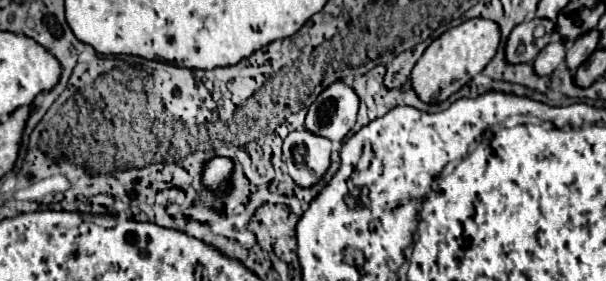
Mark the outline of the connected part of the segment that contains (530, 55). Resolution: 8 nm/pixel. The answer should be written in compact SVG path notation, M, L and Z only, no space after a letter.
M532 18L518 24L506 44L506 58L512 64L530 62L550 42L556 22L548 18Z

